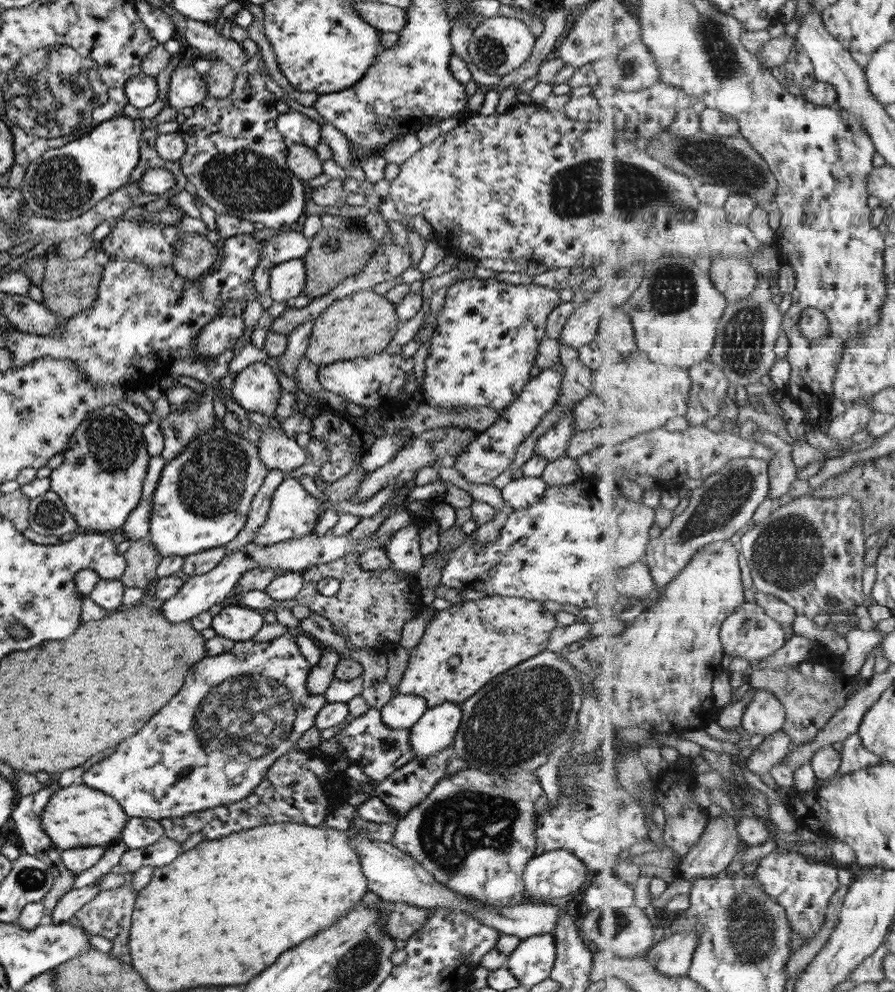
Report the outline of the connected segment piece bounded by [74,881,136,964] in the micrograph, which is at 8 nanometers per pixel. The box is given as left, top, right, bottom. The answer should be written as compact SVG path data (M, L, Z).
M130 881L117 888L99 891L90 901L87 901L79 910L74 912L84 932L103 936L111 942L110 953L118 960L129 964L130 956L127 946L130 916L135 906L136 894L131 888Z

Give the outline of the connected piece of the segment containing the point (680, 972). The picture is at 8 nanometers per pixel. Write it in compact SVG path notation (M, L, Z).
M683 931L656 943L645 958L667 976L683 976L690 971L700 943L699 931Z

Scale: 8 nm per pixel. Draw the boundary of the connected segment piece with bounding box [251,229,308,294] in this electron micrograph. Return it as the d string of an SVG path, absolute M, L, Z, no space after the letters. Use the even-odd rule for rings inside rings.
M284 230L260 240L260 259L252 268L251 282L254 290L264 294L268 288L270 270L285 260L302 258L307 252L307 239L301 232Z

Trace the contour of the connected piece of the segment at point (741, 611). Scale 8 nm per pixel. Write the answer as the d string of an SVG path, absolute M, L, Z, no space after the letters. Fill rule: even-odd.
M745 602L723 623L720 635L722 636L725 652L731 658L733 656L739 656L755 664L763 660L763 658L771 656L779 648L783 648L791 640L791 636L795 635L795 632L793 632L791 627L783 626L777 620L769 618L759 605L753 604L753 602Z

